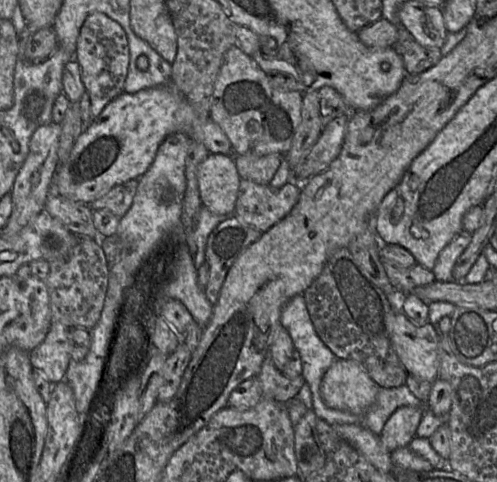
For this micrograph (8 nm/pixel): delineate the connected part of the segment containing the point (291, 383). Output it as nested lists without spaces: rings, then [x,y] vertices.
[[[269,356],[264,360],[257,377],[261,383],[263,397],[284,403],[295,398],[305,383],[302,375],[288,378],[274,366]]]

